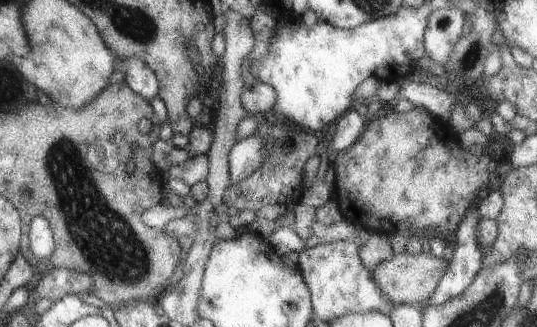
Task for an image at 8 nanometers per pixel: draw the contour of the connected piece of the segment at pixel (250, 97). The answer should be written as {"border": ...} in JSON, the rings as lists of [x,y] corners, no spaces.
{"border":[[[246,75],[241,103],[250,113],[272,114],[277,103],[277,93],[272,85],[260,83],[253,75]]]}

